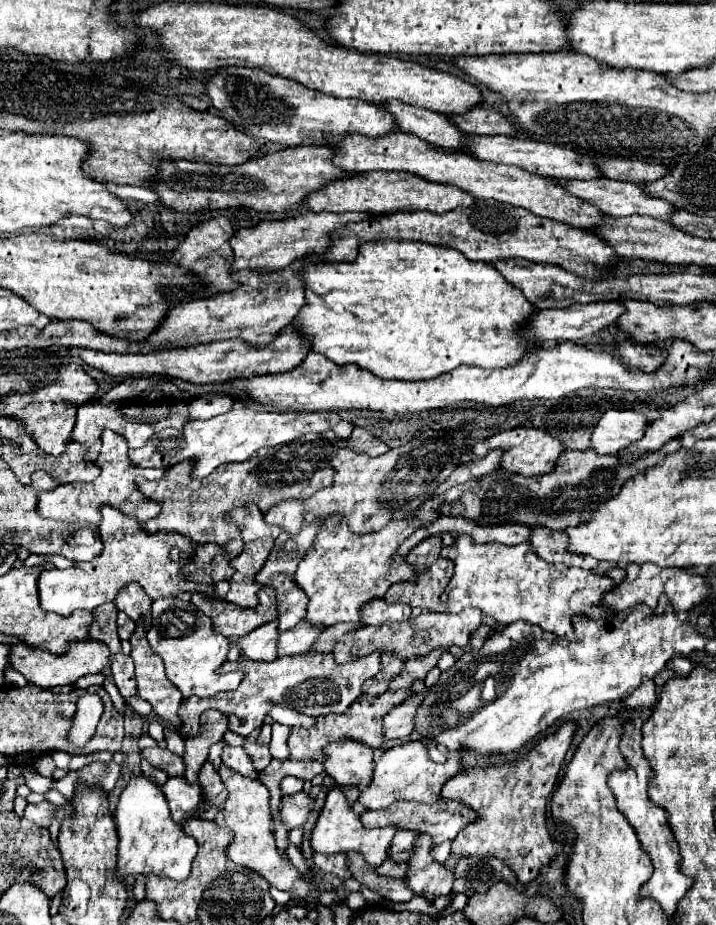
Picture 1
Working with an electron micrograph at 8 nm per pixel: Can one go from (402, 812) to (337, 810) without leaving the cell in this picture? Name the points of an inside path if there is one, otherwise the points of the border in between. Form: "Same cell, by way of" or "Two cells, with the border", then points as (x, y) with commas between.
Two cells, with the border (360, 815), (360, 822), (363, 823), (363, 825), (367, 829), (395, 826), (396, 830)

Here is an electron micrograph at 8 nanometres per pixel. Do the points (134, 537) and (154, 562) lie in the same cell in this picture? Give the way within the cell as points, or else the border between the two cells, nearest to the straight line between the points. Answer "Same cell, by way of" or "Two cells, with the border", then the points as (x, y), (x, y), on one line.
Same cell, by way of (152, 545)

